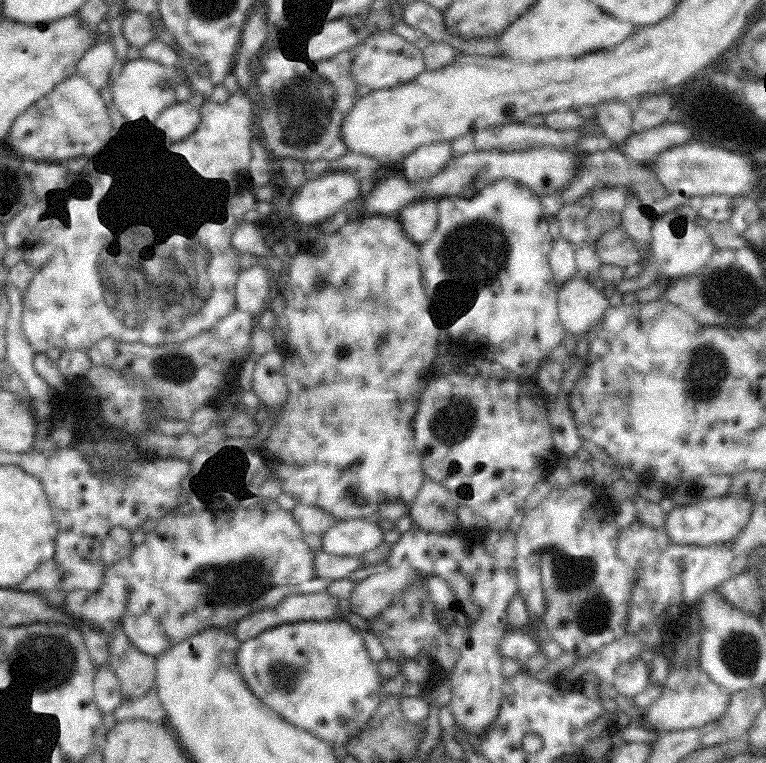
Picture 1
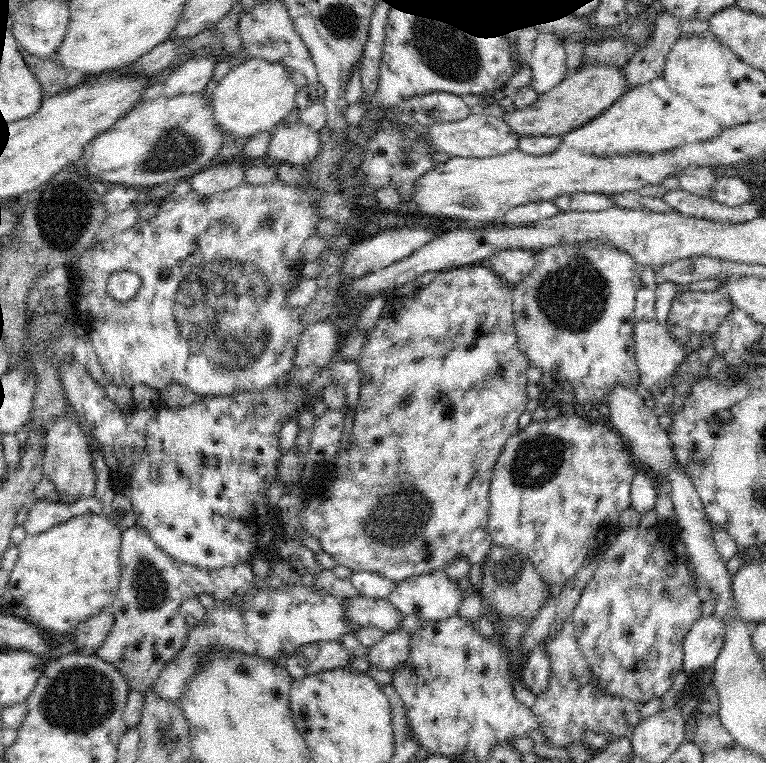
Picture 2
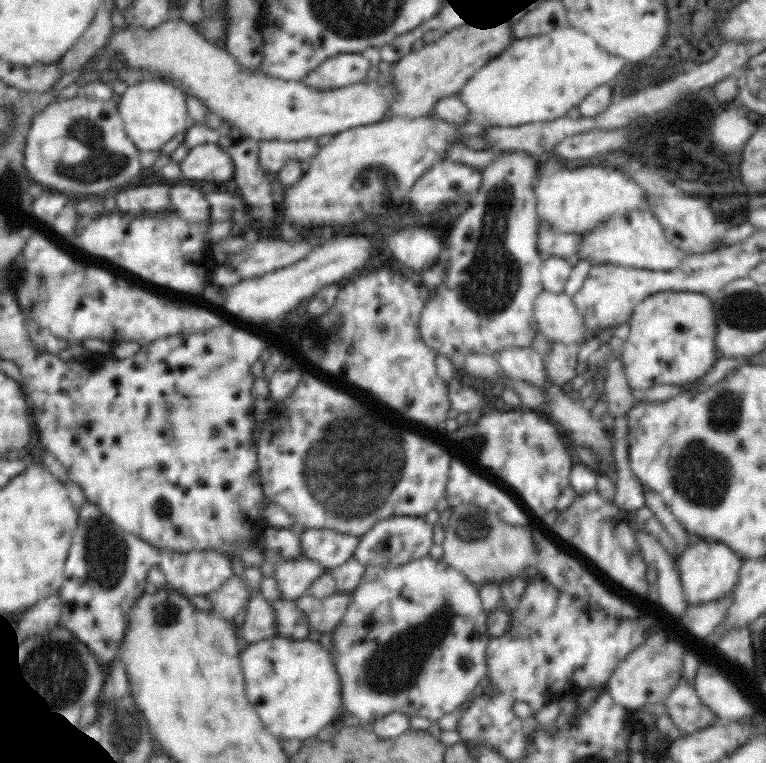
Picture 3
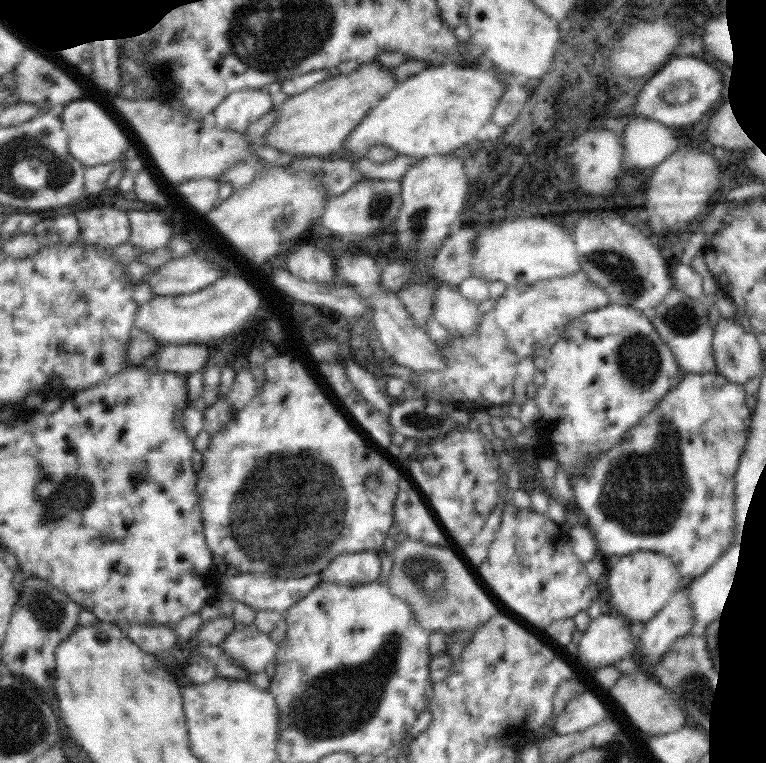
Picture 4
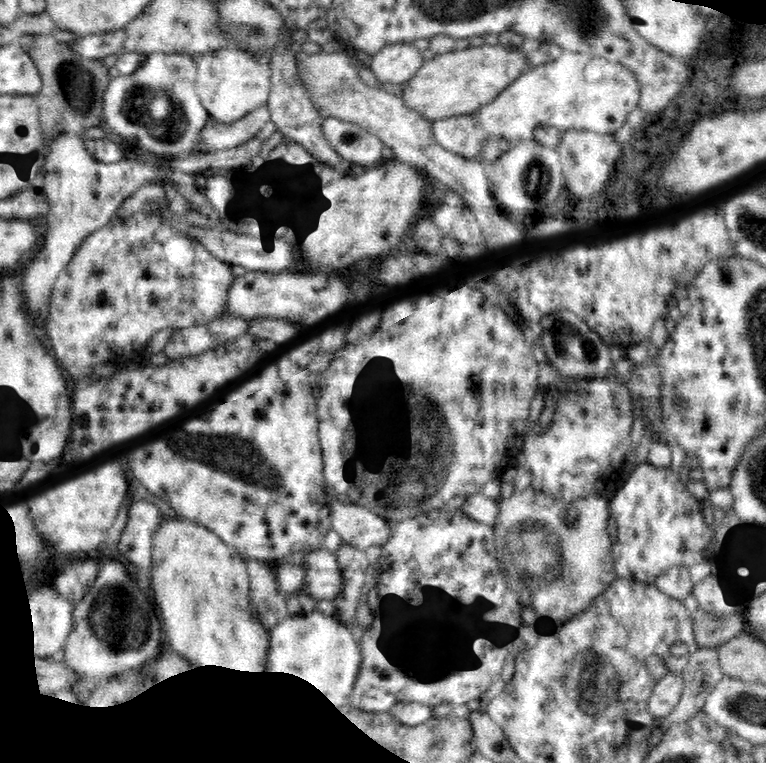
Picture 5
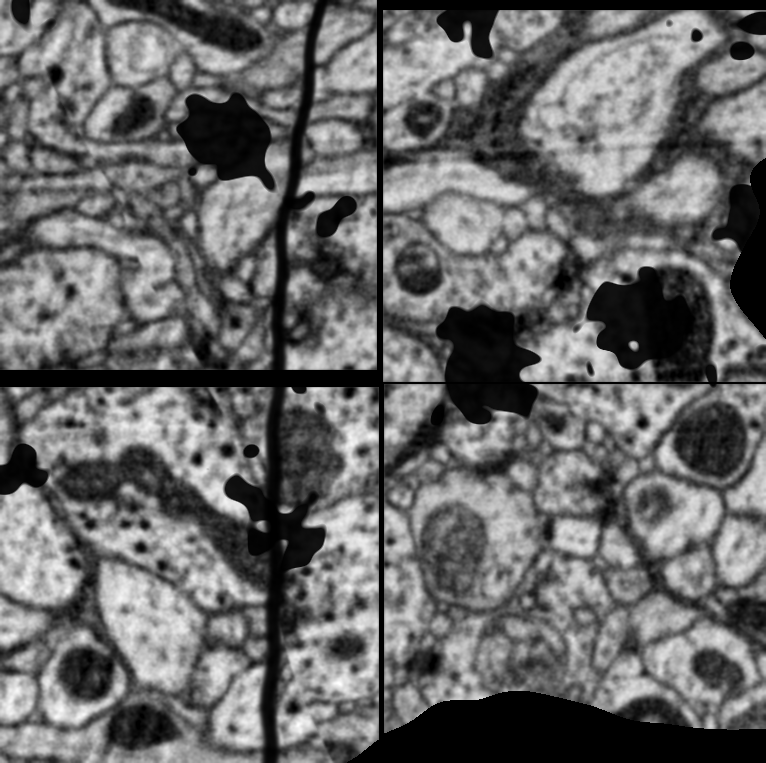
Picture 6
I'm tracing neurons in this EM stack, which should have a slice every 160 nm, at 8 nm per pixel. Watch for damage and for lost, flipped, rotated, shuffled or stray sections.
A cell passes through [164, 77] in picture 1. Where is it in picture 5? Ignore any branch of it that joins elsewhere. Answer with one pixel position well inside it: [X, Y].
[229, 83]

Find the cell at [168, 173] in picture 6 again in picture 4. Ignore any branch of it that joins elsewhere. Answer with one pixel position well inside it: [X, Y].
[107, 226]

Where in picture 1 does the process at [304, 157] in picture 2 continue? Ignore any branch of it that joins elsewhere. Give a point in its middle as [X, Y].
[177, 121]

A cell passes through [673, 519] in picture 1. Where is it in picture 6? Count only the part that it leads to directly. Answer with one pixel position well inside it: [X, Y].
[668, 515]

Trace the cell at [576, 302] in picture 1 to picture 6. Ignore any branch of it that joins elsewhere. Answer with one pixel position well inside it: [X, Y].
[469, 227]

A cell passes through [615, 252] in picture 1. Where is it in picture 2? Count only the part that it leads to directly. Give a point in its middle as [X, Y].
[701, 311]

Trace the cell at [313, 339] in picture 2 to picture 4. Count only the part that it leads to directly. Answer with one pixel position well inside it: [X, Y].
[188, 359]

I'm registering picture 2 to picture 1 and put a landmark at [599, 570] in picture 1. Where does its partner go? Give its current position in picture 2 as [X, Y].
[633, 620]

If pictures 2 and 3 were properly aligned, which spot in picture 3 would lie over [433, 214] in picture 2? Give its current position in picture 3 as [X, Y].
[341, 189]

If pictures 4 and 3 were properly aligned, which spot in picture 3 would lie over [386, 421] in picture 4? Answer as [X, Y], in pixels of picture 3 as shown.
[455, 414]

